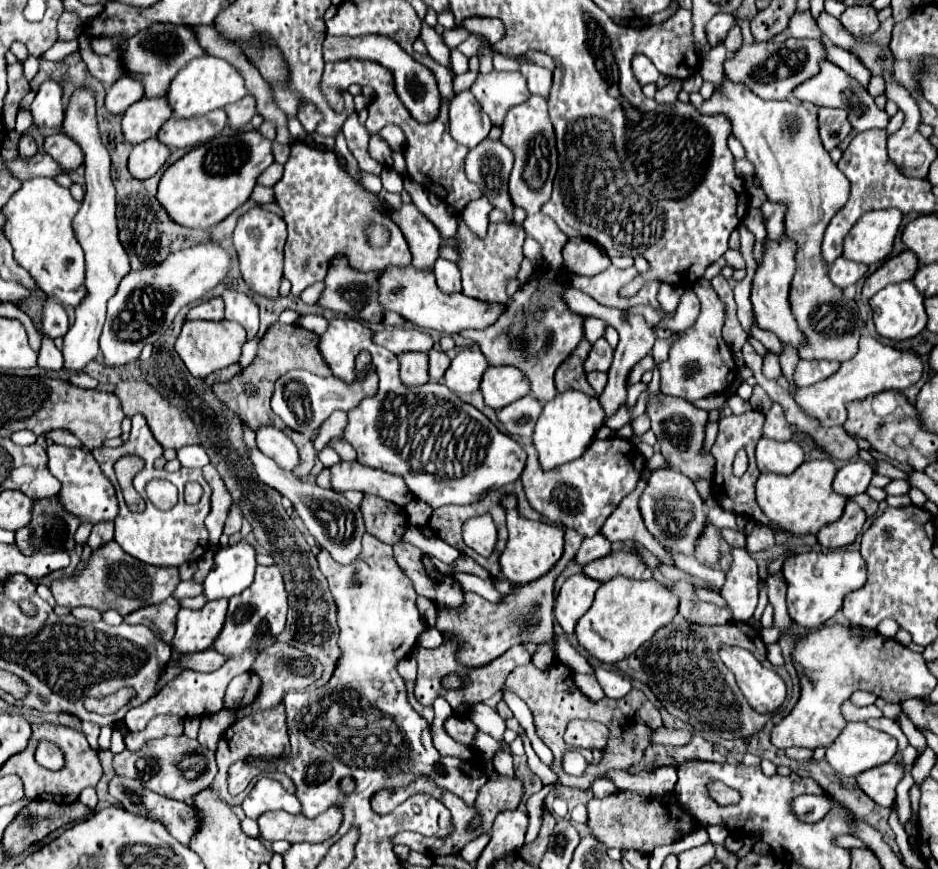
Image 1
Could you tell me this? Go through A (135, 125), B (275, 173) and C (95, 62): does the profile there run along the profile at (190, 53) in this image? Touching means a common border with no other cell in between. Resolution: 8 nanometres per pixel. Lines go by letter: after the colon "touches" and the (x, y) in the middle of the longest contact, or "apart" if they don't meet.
A: touches (154, 97)
B: apart
C: touches (121, 63)

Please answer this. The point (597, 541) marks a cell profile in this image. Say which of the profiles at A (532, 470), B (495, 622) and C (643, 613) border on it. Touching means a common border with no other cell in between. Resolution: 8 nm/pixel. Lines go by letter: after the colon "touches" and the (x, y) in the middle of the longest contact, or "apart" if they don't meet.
A: touches (592, 535)
B: touches (578, 549)
C: apart

